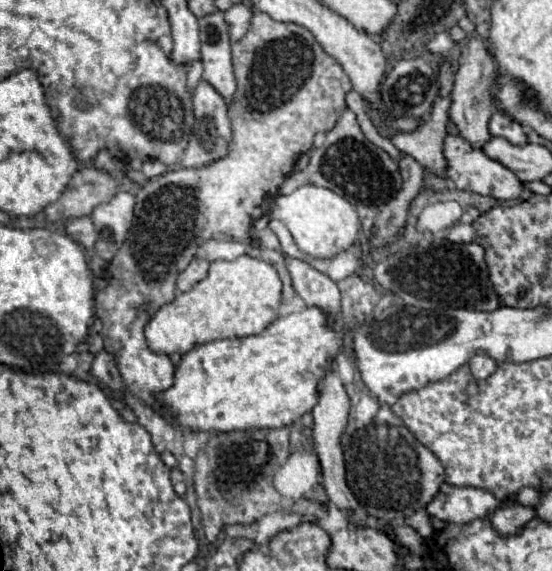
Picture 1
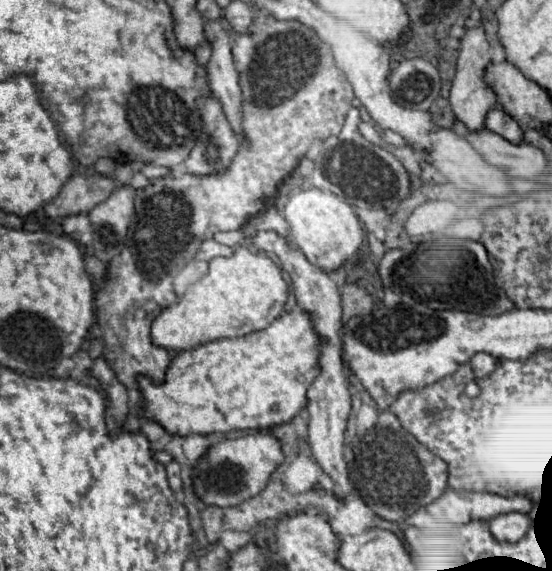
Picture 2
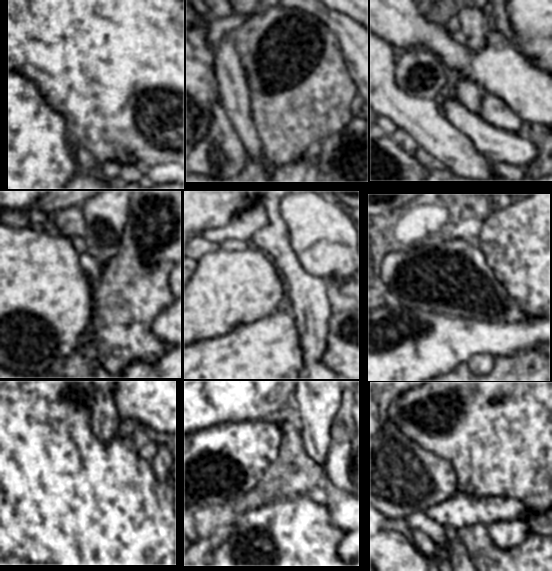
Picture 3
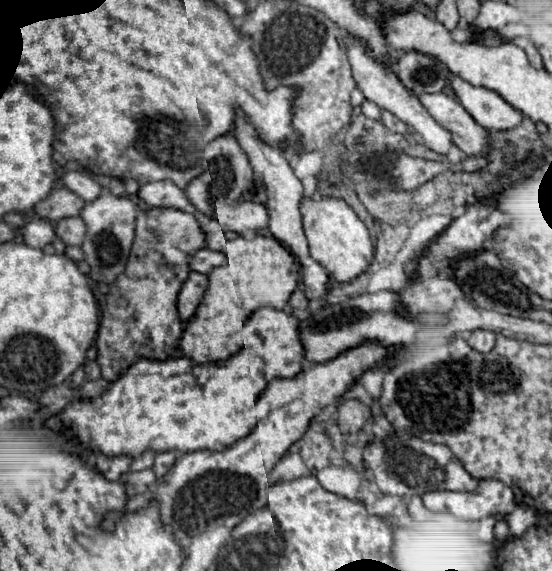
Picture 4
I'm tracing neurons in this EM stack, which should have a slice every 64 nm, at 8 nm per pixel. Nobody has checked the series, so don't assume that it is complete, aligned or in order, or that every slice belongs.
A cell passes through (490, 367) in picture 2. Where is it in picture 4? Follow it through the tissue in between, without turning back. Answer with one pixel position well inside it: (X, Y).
(483, 342)

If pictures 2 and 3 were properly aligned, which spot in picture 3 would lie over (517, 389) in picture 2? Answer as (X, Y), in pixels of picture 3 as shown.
(519, 390)

